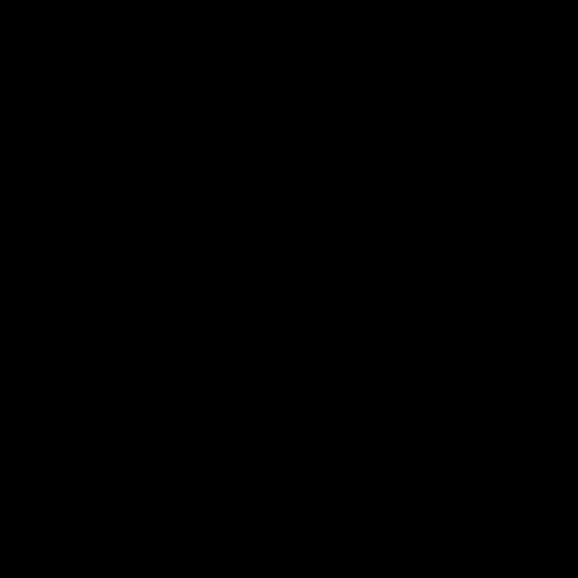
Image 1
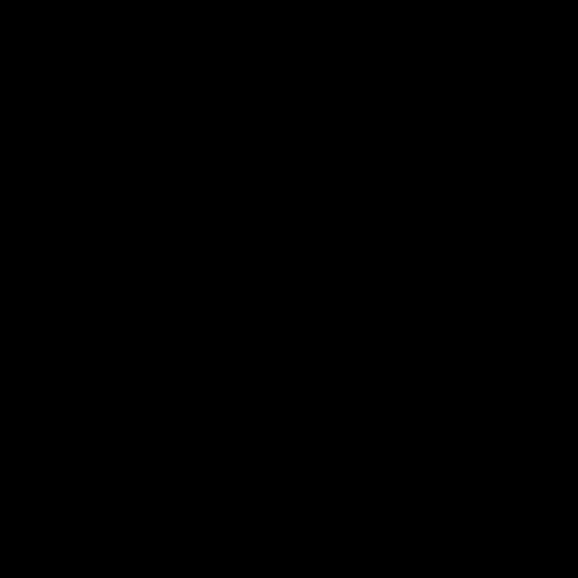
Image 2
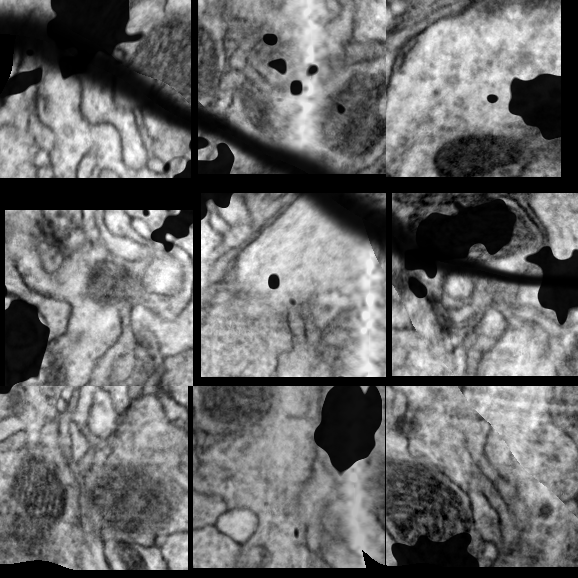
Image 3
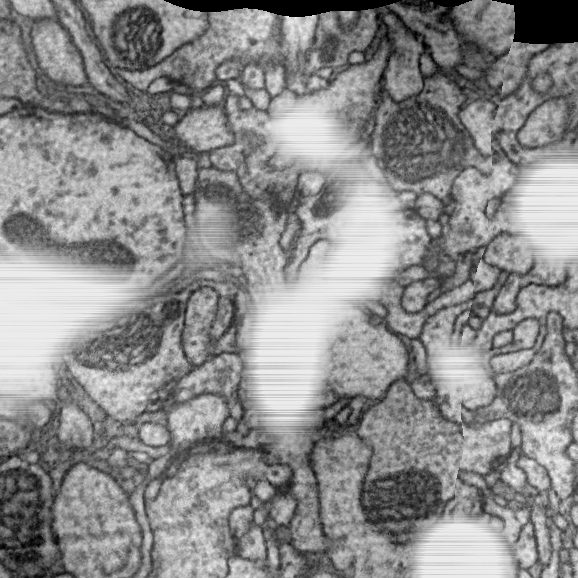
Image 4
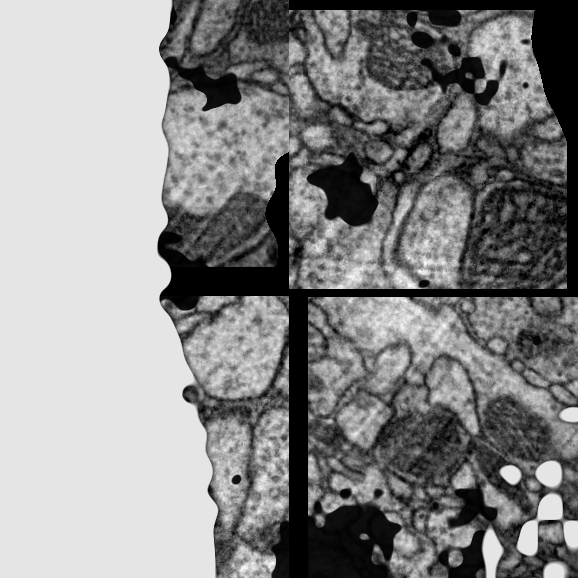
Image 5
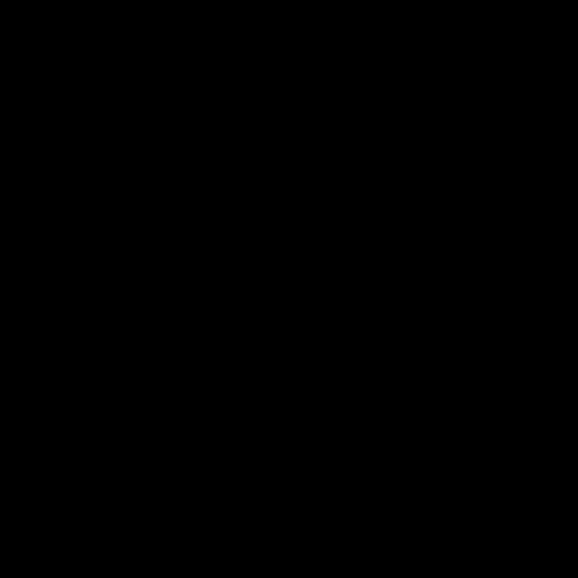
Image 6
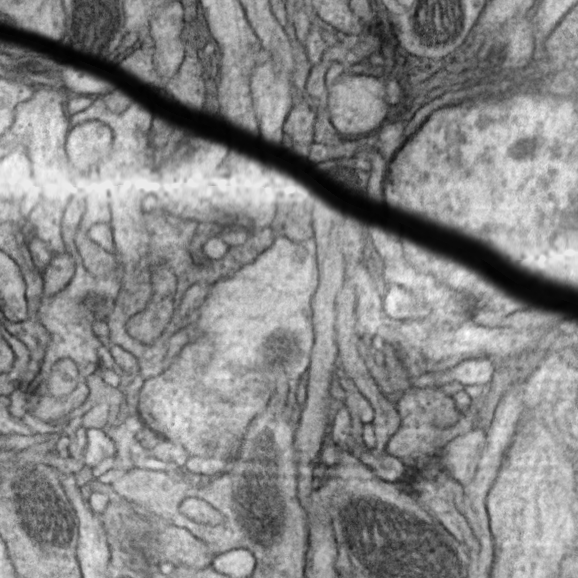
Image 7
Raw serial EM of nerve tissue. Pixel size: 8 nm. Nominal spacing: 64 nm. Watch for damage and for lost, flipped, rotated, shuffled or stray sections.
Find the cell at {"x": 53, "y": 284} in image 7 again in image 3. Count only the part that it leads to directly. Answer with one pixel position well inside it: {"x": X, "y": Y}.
{"x": 71, "y": 243}

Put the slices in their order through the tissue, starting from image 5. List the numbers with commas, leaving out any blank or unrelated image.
5, 4, 3, 7

